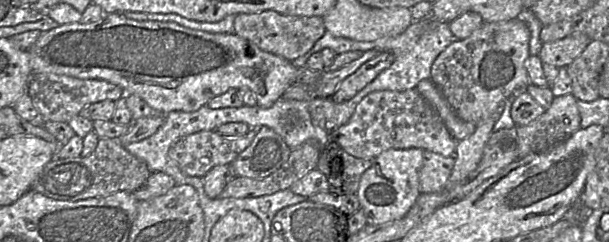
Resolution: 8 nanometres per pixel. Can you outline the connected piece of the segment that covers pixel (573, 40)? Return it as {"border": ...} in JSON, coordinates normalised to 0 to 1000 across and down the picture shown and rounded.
{"border":[[[944,136],[928,157],[892,178],[883,231],[892,264],[934,273],[967,186],[970,161],[957,136]]]}

